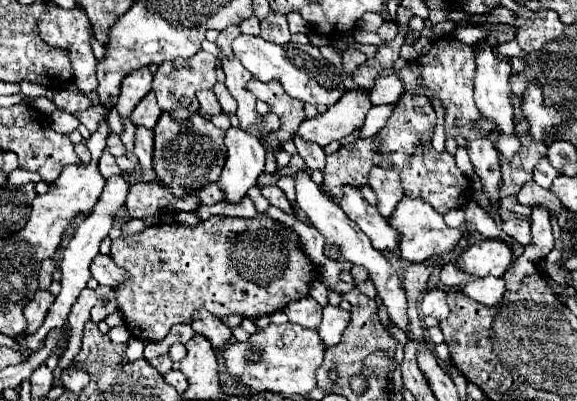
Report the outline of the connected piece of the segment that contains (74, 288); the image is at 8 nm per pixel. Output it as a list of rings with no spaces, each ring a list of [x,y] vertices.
[[[127,174],[111,176],[111,178],[105,182],[103,194],[101,194],[101,198],[97,200],[93,212],[91,212],[89,216],[85,216],[85,220],[83,220],[81,226],[77,228],[73,240],[71,240],[71,242],[67,244],[67,248],[65,248],[65,254],[63,254],[63,260],[61,260],[61,272],[63,272],[63,278],[61,278],[61,292],[59,292],[59,296],[55,298],[55,302],[51,304],[51,308],[49,308],[49,312],[47,312],[47,318],[45,318],[43,326],[41,326],[37,332],[19,338],[19,342],[21,342],[27,350],[33,350],[33,352],[39,350],[39,348],[43,346],[43,342],[45,342],[47,332],[65,324],[65,320],[67,320],[67,316],[69,316],[69,312],[71,312],[73,302],[77,300],[79,292],[87,286],[87,282],[89,282],[89,278],[91,278],[89,266],[91,266],[91,260],[99,254],[99,244],[101,244],[101,240],[109,234],[109,230],[113,228],[113,220],[115,220],[117,212],[125,206],[125,198],[127,198],[127,194],[129,194],[131,184],[133,184],[133,182],[129,180]]]

